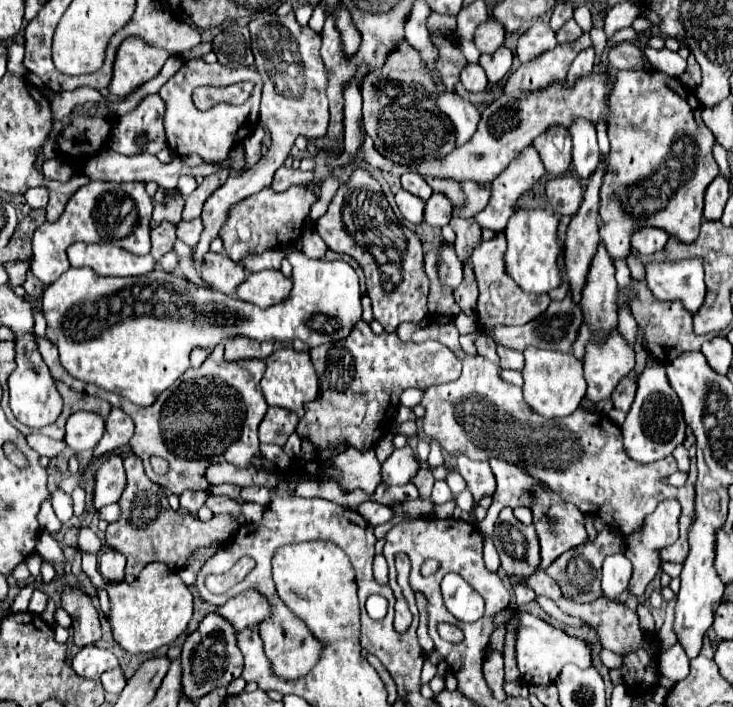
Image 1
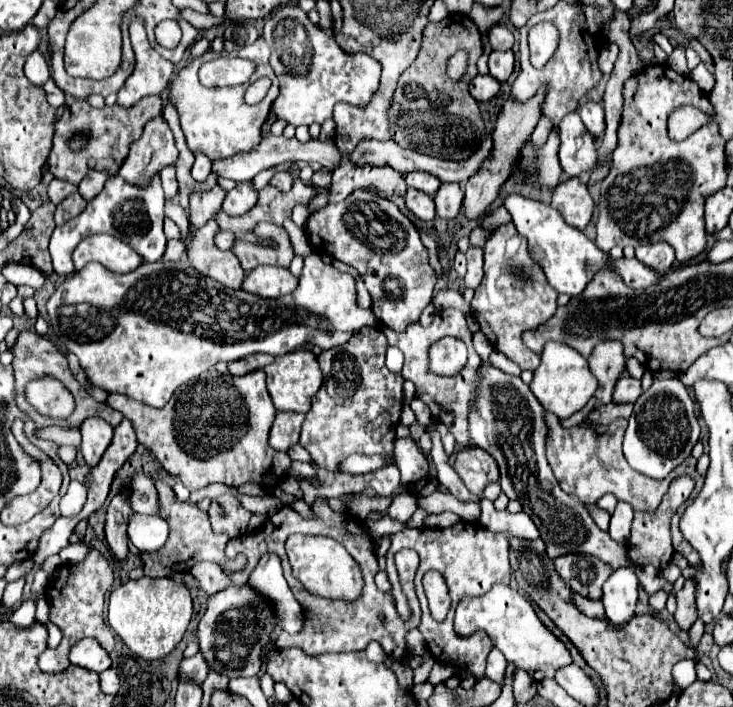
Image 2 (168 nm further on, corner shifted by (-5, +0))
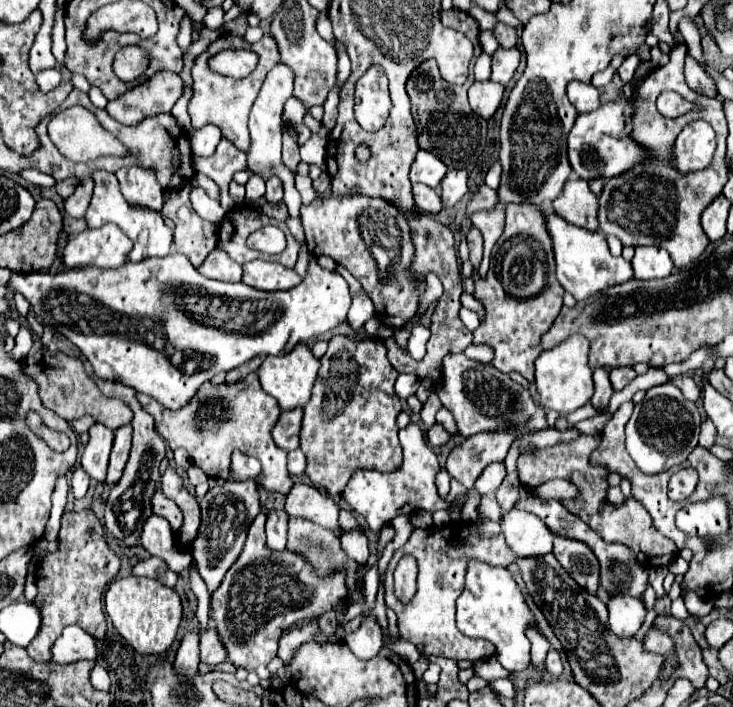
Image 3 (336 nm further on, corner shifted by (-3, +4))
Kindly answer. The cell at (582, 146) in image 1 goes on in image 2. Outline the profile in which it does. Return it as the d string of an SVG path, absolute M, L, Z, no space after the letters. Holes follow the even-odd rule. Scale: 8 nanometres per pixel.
M589 101L589 103L581 105L581 109L579 109L579 115L581 115L581 119L583 119L583 123L585 123L587 131L591 133L591 137L597 141L597 139L603 135L603 131L605 131L603 107L601 107L599 103L593 103L593 101Z

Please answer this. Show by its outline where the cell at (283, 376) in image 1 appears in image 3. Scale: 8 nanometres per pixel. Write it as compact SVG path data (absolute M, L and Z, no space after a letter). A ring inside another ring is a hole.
M299 343L291 353L279 355L279 357L265 357L261 363L257 375L261 381L261 387L265 393L273 395L279 401L281 411L291 411L295 407L303 407L311 397L311 387L315 383L319 371L319 359L311 353L311 349L303 343Z

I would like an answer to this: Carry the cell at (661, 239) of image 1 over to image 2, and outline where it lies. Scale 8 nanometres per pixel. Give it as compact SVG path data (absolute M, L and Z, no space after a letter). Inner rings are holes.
M647 243L643 247L637 247L635 253L639 261L659 271L667 271L675 263L675 251L671 251L669 243Z

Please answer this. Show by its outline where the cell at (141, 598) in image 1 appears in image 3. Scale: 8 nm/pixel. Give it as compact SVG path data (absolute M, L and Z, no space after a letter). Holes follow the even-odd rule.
M123 577L115 579L105 593L107 615L117 629L117 633L143 655L165 653L175 641L179 621L181 621L181 599L175 589L161 585L155 579L147 577Z

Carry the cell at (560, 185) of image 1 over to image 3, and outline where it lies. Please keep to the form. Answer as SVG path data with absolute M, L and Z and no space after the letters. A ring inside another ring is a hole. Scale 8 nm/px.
M569 179L563 193L553 201L553 209L559 217L589 231L597 231L597 207L597 197L583 179Z

